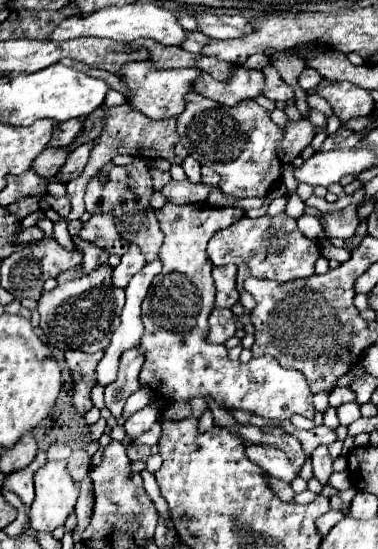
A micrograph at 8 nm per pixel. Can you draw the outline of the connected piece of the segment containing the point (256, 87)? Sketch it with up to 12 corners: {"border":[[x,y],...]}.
{"border":[[236,67],[232,83],[204,73],[204,97],[234,107],[266,87],[262,71]]}

